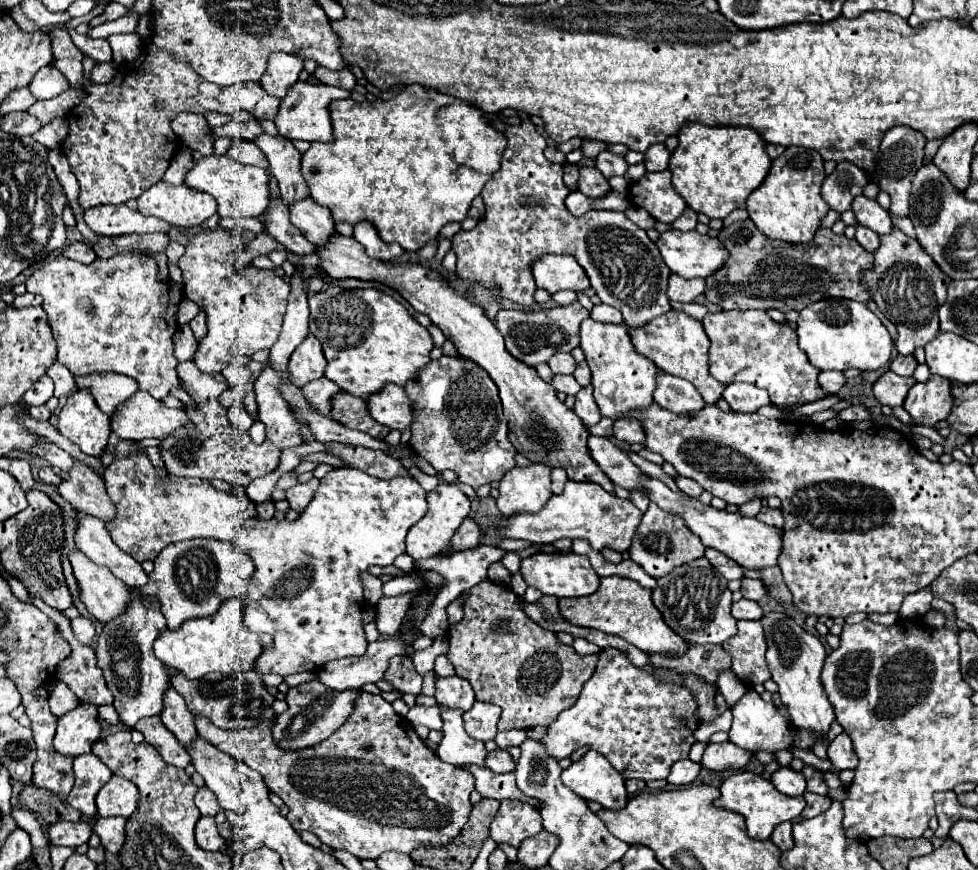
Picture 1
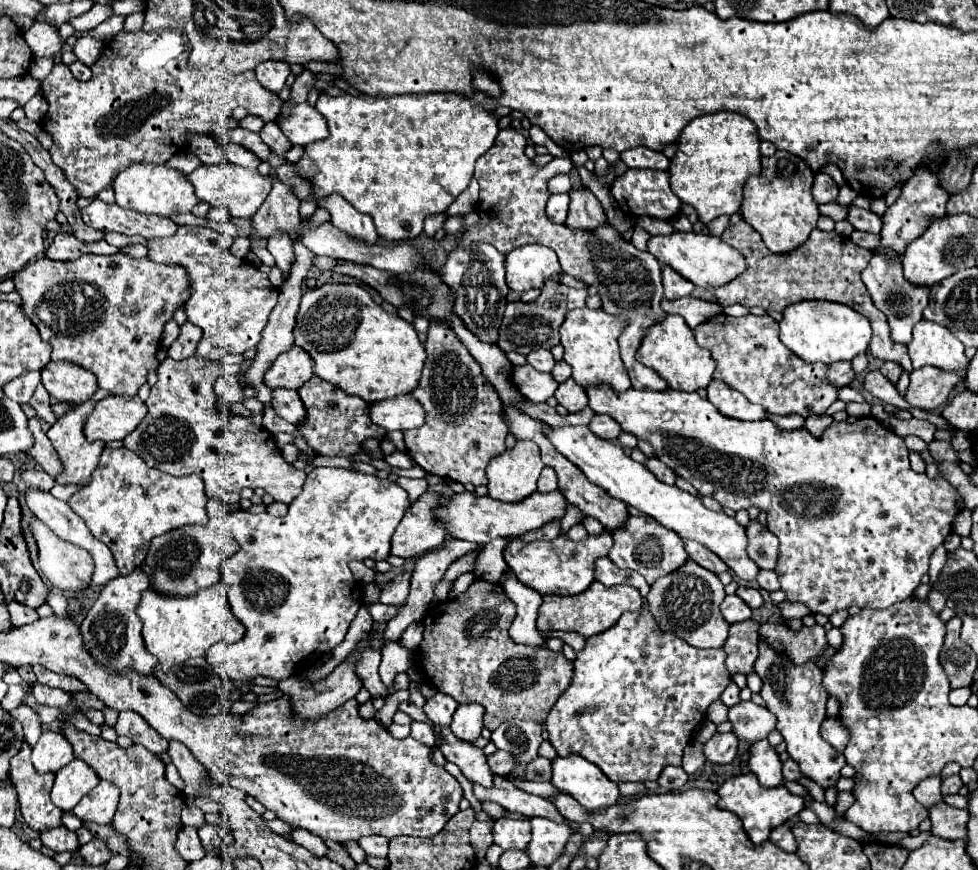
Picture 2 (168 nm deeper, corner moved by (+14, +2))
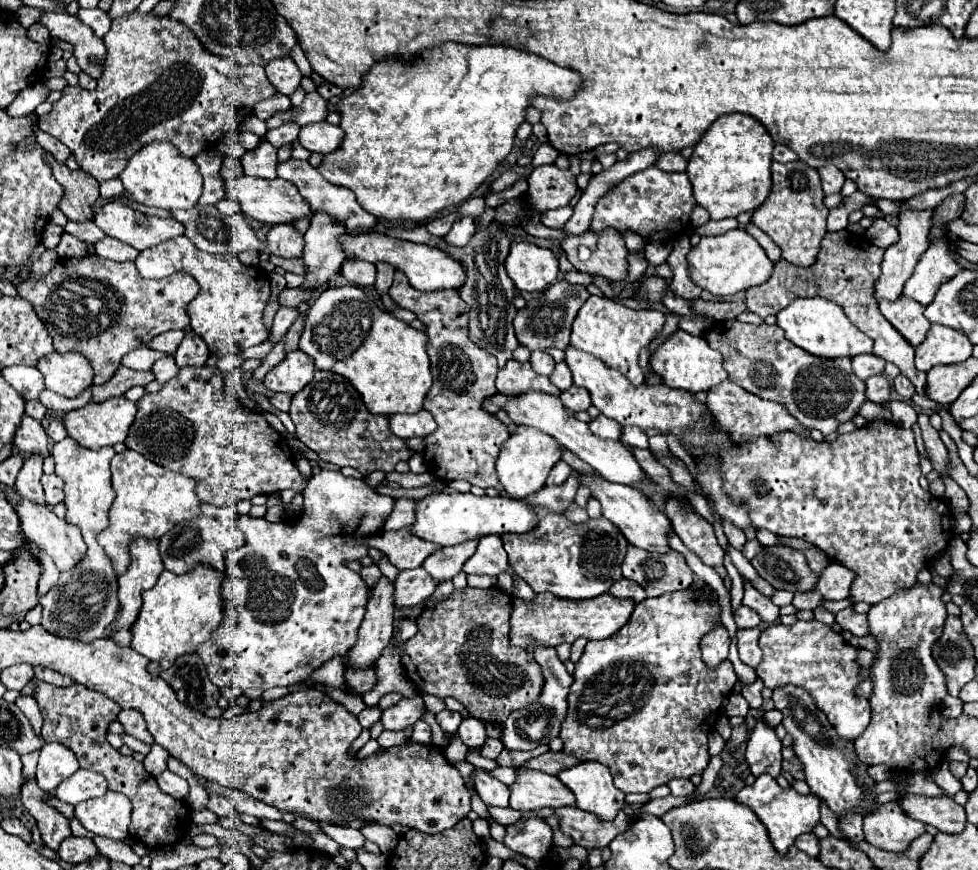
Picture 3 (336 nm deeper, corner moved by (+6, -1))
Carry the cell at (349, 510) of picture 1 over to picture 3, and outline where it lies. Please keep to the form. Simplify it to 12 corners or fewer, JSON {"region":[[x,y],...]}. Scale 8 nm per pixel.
{"region":[[319,471],[305,517],[239,517],[209,679],[289,687],[349,651],[369,587],[345,535],[395,501]]}

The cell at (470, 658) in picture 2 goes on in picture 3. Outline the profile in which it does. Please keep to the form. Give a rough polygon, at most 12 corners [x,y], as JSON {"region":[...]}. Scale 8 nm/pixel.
{"region":[[455,589],[415,615],[401,665],[419,693],[487,723],[533,703],[509,645],[511,595]]}

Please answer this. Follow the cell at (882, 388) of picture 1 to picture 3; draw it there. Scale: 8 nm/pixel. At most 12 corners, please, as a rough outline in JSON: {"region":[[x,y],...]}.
{"region":[[885,375],[865,381],[867,401],[887,403],[891,385]]}

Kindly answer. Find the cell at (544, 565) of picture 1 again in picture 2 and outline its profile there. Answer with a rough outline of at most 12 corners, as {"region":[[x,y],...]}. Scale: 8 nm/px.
{"region":[[609,532],[585,542],[511,540],[503,552],[519,582],[573,596],[593,582]]}

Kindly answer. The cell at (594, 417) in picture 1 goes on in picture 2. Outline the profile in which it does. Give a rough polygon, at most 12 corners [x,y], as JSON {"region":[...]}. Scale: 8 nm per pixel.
{"region":[[573,378],[559,384],[555,398],[569,414],[587,406],[587,394]]}

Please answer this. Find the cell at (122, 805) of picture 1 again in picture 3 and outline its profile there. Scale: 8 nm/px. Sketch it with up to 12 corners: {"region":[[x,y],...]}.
{"region":[[107,791],[77,803],[93,835],[127,839],[131,801]]}

